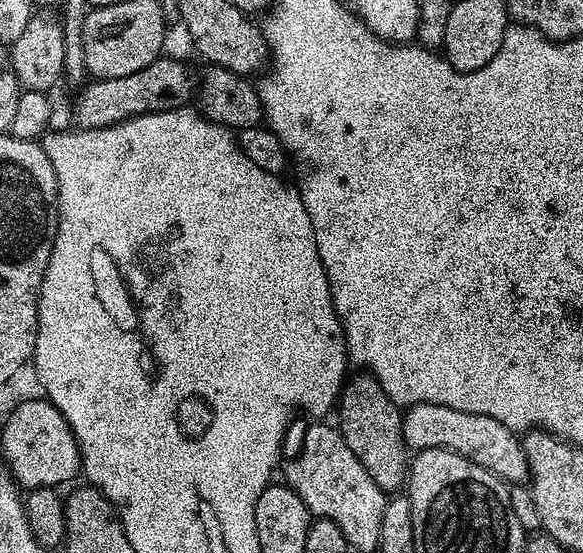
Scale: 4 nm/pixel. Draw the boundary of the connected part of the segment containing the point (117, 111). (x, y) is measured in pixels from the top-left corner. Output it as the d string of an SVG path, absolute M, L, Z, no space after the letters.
M168 55L157 57L144 67L144 71L136 71L136 75L120 75L120 79L107 81L94 79L89 83L78 89L78 98L74 101L73 124L80 129L103 129L140 115L180 109L189 106L190 96L193 98L196 93L193 71L184 62Z

